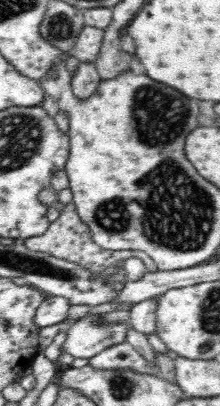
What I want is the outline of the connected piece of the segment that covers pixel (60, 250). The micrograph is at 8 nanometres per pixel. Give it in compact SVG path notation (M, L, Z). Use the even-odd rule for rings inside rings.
M75 203L66 204L61 210L59 218L55 220L47 231L41 236L33 236L24 240L24 245L29 250L35 250L37 252L45 252L55 256L55 258L61 258L68 260L69 262L76 262L79 266L90 270L91 272L103 272L105 268L109 268L111 264L120 264L127 258L139 257L146 266L146 272L157 272L157 264L155 261L146 255L137 254L133 250L123 250L122 252L113 252L112 250L105 250L101 246L97 245L89 233L89 226L86 226L77 215L77 207Z

